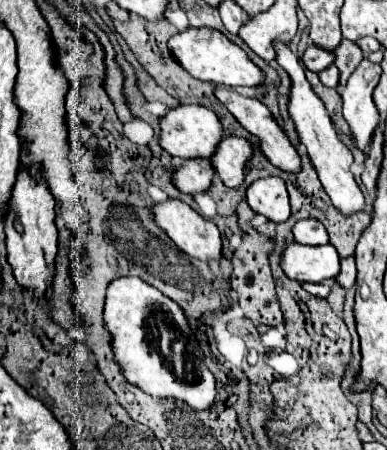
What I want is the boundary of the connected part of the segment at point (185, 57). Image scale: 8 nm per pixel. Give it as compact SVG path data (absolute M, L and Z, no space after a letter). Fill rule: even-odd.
M188 28L184 32L178 32L168 40L168 48L182 64L182 68L186 68L198 80L226 86L260 86L266 80L264 72L248 58L240 46L214 28Z

